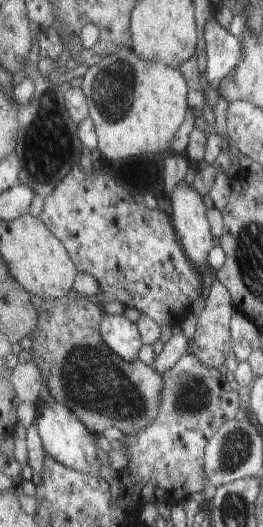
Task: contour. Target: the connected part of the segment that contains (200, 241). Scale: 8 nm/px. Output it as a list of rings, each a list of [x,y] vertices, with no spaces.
[[[182,181],[171,197],[175,224],[188,255],[200,267],[208,270],[208,255],[217,246],[219,239],[212,231],[204,195],[193,184]]]

